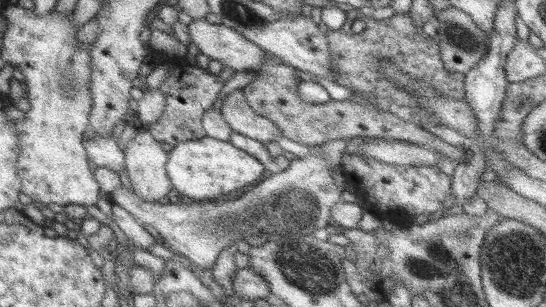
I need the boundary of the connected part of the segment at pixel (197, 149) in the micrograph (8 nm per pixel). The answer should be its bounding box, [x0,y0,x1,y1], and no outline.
[165,137,265,202]

